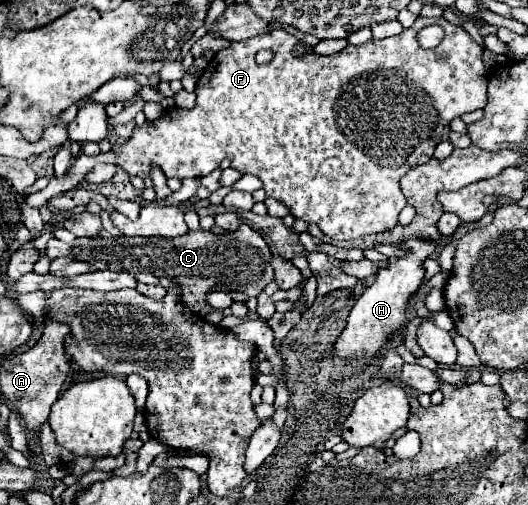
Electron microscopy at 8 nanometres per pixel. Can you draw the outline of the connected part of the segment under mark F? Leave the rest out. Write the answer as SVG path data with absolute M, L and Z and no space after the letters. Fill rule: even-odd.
M417 17L415 25L409 27L409 29L405 29L405 31L403 31L401 35L397 35L397 37L387 37L387 39L381 39L381 41L375 41L375 39L373 39L373 41L367 41L367 43L363 43L363 45L347 45L343 51L339 51L339 53L335 53L335 55L317 55L317 53L311 51L311 47L305 47L305 55L303 55L303 57L295 57L293 51L295 51L295 47L297 47L299 43L301 43L301 41L299 41L295 35L287 33L285 29L273 29L273 31L269 31L269 33L251 37L251 39L247 39L247 41L231 43L227 49L217 51L217 55L213 55L213 59L209 61L209 65L205 67L205 71L201 73L201 77L199 77L199 81L197 81L197 87L195 87L195 89L197 89L197 91L195 91L197 103L195 103L193 109L181 109L181 107L165 109L163 115L161 115L159 119L155 119L155 121L145 121L143 125L137 125L137 127L133 129L131 139L129 139L125 145L121 145L121 147L117 147L117 149L113 149L113 151L109 151L109 153L99 153L97 157L89 157L89 155L81 153L81 155L75 159L73 167L67 171L67 175L63 175L63 177L53 177L53 179L49 181L49 185L47 185L43 191L29 195L29 197L27 197L29 205L31 205L31 207L41 207L41 205L45 205L45 201L49 201L51 197L55 197L55 195L59 195L59 193L63 193L63 191L69 191L69 189L73 189L73 187L77 187L77 185L85 179L85 175L93 169L95 163L113 163L113 165L119 165L119 167L121 167L123 171L127 171L129 175L137 175L137 177L141 177L141 179L149 177L149 171L151 171L153 165L159 167L159 169L165 173L165 177L177 177L177 179L195 177L195 179L199 179L199 177L209 175L213 169L217 169L219 163L221 163L223 159L229 159L233 169L237 169L237 171L241 171L241 173L251 173L251 175L259 177L259 179L263 181L265 193L267 193L269 197L273 197L273 199L285 203L285 205L289 207L289 211L291 211L293 217L303 219L303 221L307 221L307 223L317 223L317 225L321 227L321 231L323 231L327 237L331 237L331 239L357 239L357 237L363 237L363 235L369 235L369 233L381 233L381 231L385 231L385 229L393 229L393 227L397 225L397 219L399 219L401 209L407 205L407 201L405 201L405 197L403 197L403 191L401 191L401 187L399 187L401 177L403 177L407 171L411 171L413 167L423 165L423 163L427 163L427 161L433 157L435 147L437 147L441 141L447 141L447 137L449 137L449 133L451 133L449 123L451 123L455 117L461 117L463 113L471 113L471 111L475 111L475 109L483 109L485 103L487 103L487 69L485 69L483 59L481 59L481 57L483 57L483 47L481 47L479 43L475 43L459 25L453 25L453 23L445 21L443 17L437 17L437 19L433 19L433 17L429 17L429 19L427 19L427 17ZM433 23L443 27L445 39L443 39L435 49L421 49L419 43L417 43L417 33L419 33L419 29L423 29L423 27L427 27L427 25L433 25ZM261 49L273 51L273 59L271 59L269 63L265 63L265 65L257 65L257 63L255 63L255 55L257 55Z

